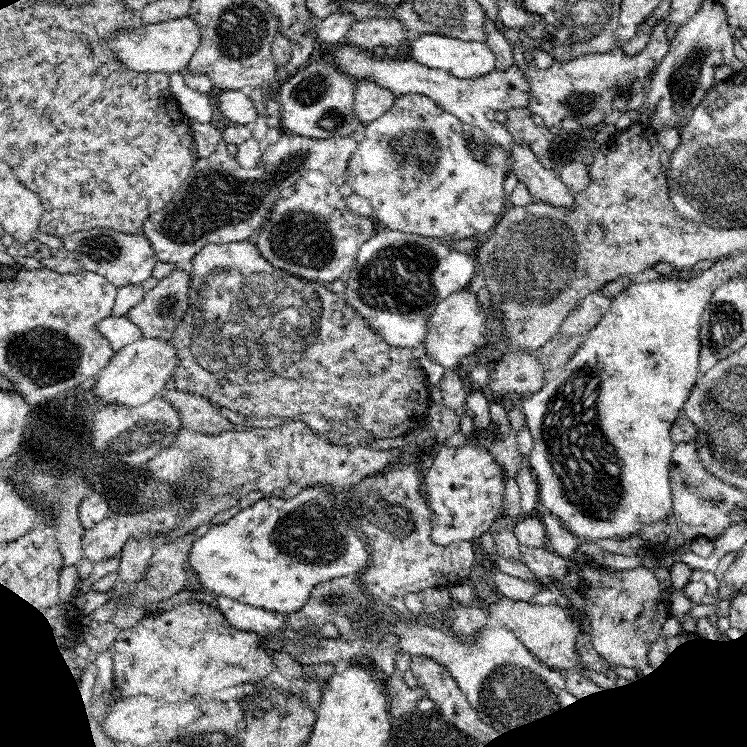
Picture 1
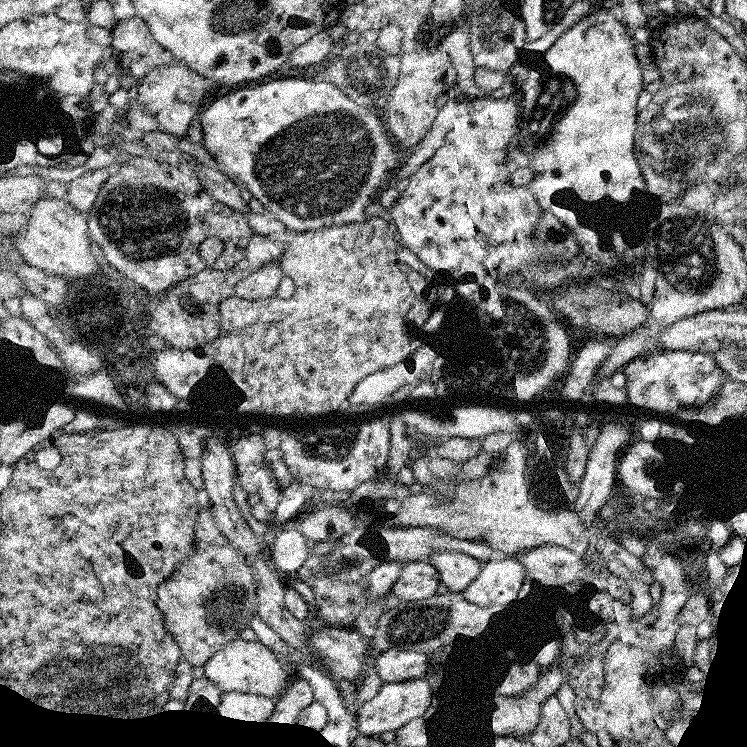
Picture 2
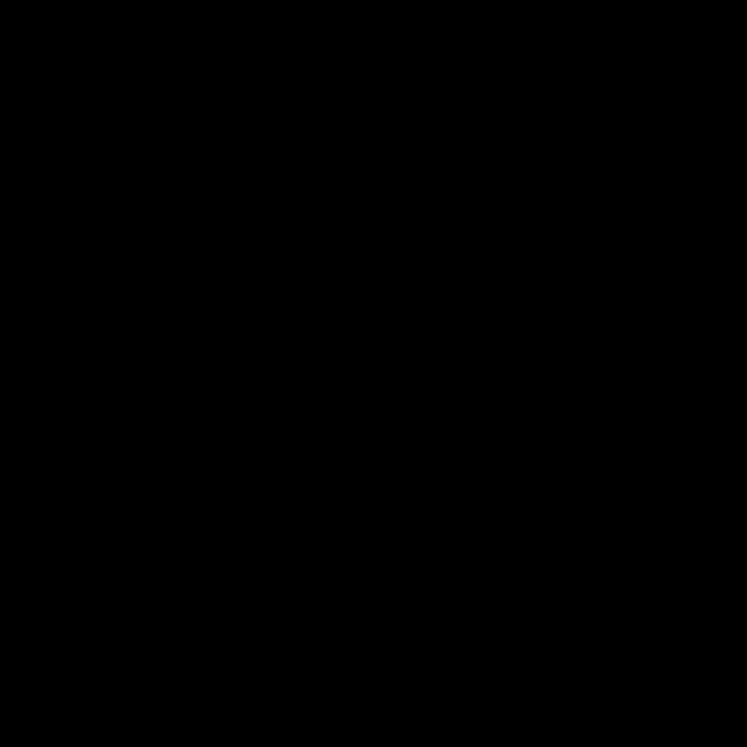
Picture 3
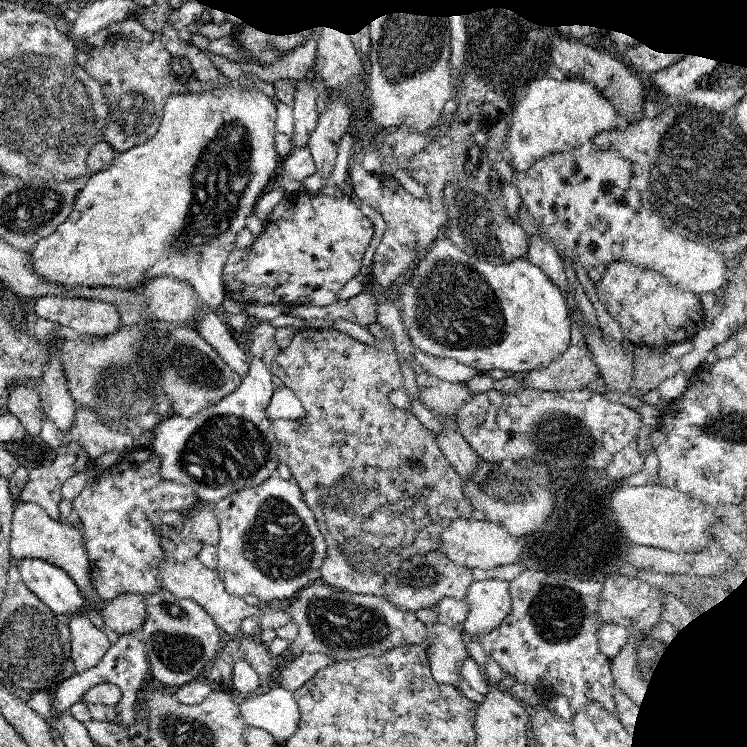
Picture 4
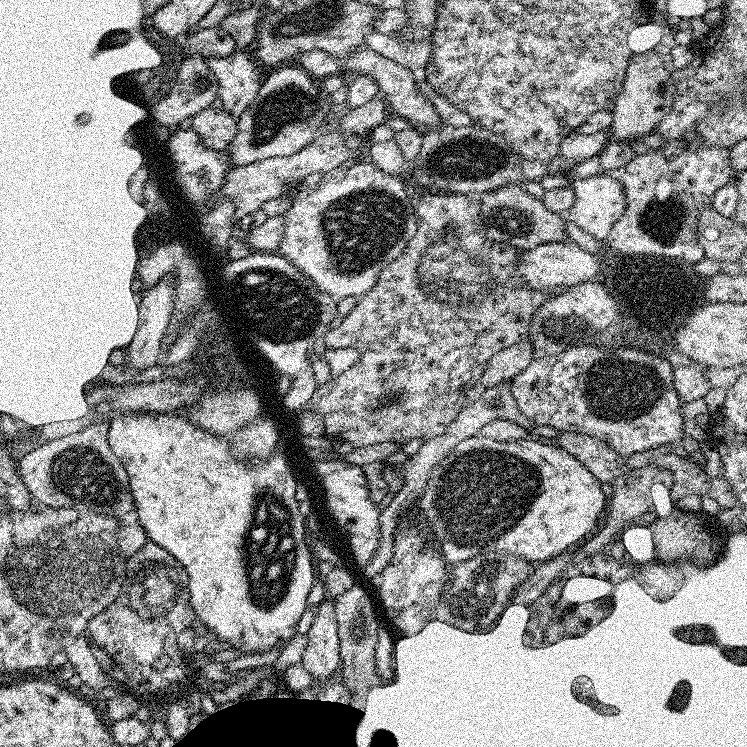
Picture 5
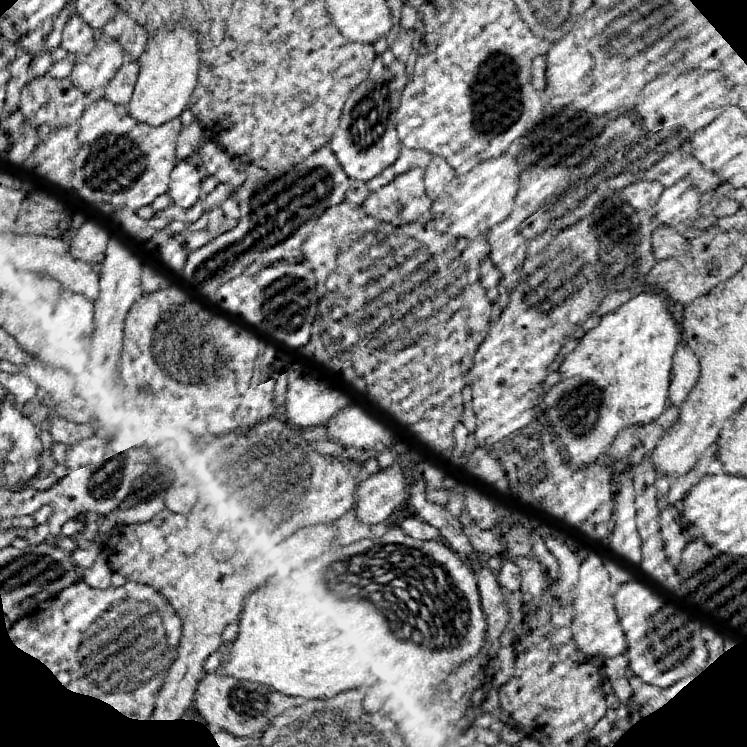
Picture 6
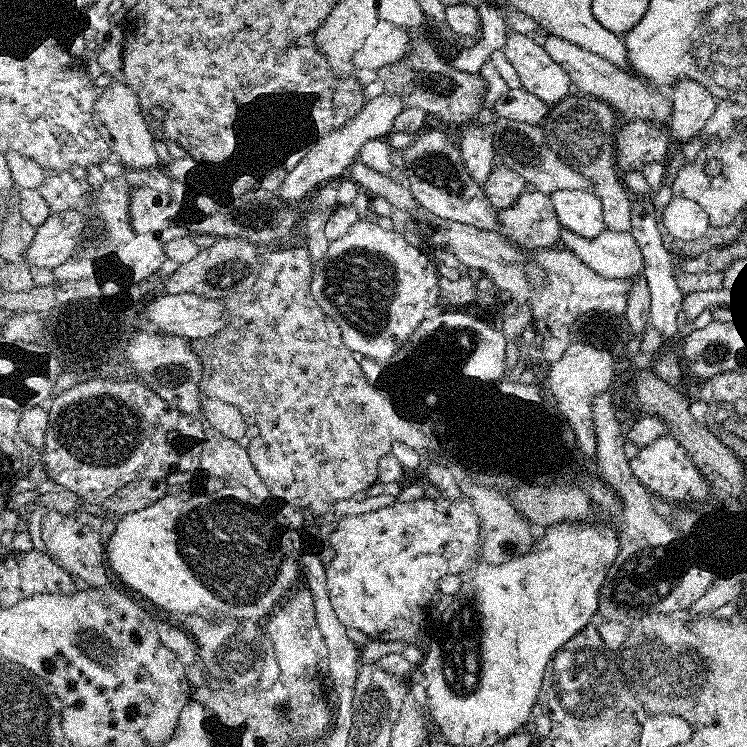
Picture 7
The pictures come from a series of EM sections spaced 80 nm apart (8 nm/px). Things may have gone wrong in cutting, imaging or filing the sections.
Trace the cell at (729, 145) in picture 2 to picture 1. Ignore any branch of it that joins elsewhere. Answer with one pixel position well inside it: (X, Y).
(704, 507)

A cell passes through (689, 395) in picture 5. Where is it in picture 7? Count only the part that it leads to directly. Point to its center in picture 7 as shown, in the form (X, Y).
(32, 427)

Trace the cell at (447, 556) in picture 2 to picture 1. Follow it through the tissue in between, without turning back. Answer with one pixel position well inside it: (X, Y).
(424, 171)

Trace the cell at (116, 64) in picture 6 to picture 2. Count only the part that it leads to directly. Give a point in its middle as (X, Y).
(236, 712)

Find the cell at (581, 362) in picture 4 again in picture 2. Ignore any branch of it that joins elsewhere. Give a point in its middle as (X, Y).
(220, 186)

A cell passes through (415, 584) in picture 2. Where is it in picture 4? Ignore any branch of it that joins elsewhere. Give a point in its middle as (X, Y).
(127, 612)

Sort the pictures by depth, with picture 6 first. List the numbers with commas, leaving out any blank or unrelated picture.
6, 1, 4, 5, 7, 2

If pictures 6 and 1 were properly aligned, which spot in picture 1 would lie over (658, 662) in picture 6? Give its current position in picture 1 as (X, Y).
(550, 700)

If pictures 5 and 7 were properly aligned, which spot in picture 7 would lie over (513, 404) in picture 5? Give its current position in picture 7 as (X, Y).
(201, 455)

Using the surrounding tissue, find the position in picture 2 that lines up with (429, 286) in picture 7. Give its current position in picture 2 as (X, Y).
(383, 451)

